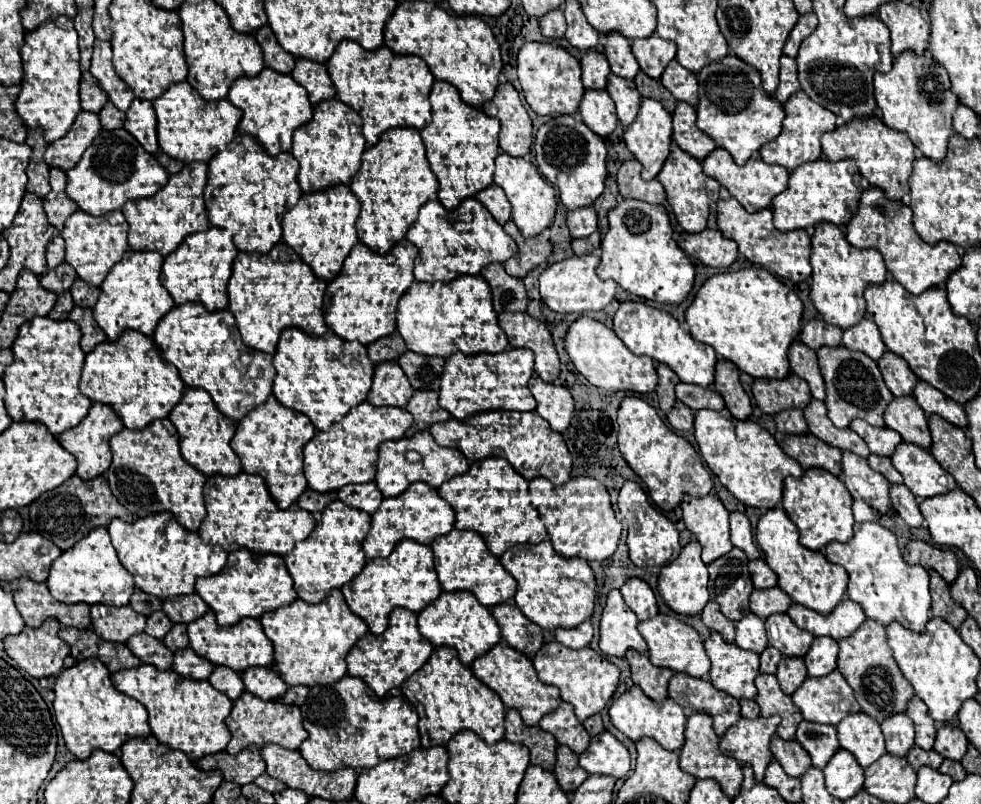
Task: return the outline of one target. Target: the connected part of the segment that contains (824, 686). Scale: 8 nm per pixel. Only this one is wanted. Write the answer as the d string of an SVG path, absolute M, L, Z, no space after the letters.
M839 670L823 678L807 678L791 698L809 722L837 726L845 716L859 712L853 690Z

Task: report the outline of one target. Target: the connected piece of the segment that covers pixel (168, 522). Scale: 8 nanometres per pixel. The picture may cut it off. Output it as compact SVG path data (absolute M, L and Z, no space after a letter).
M169 512L139 518L133 524L113 520L109 524L109 536L121 564L133 576L135 586L161 600L193 594L197 578L219 574L227 564L227 552L223 548L203 544L199 534L187 532Z

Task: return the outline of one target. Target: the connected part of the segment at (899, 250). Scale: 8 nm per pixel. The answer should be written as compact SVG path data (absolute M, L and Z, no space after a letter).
M877 188L863 190L859 210L853 216L851 224L847 224L845 236L847 236L849 244L855 248L879 250L893 280L897 280L901 286L905 286L907 292L913 296L925 292L927 288L943 286L947 282L947 278L955 270L961 268L961 254L955 244L937 242L935 246L929 246L927 242L923 242L921 236L913 228L911 208L905 206L903 202L885 200L883 192Z

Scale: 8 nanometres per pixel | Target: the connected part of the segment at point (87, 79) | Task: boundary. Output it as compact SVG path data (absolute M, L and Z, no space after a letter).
M85 72L81 78L79 98L81 98L81 110L93 112L93 114L99 114L107 102L105 92L101 92L101 88L97 88L97 80L93 80L91 72Z

